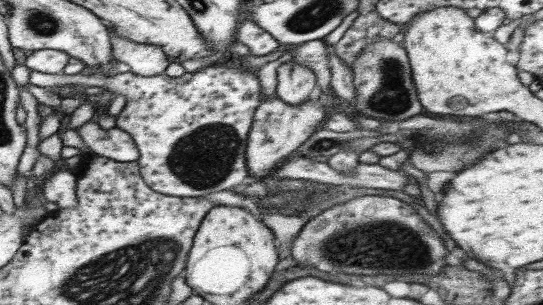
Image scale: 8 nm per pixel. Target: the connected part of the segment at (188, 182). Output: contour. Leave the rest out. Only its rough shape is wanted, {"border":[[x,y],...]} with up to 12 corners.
{"border":[[30,70],[125,97],[143,182],[199,197],[247,182],[252,72],[175,79]]}

